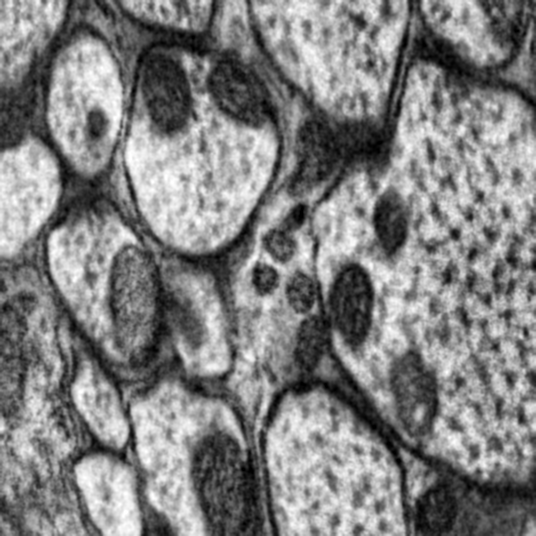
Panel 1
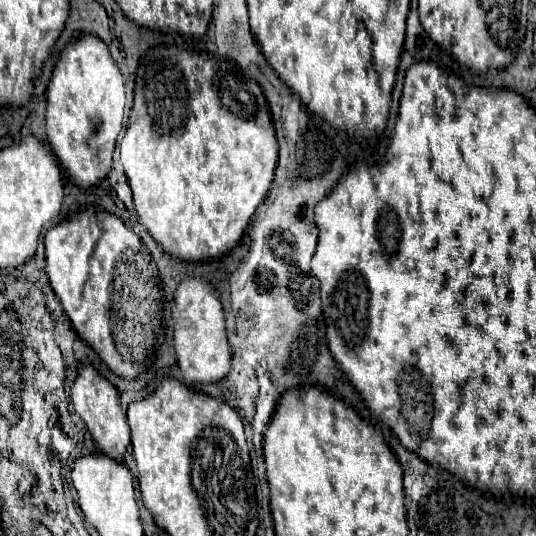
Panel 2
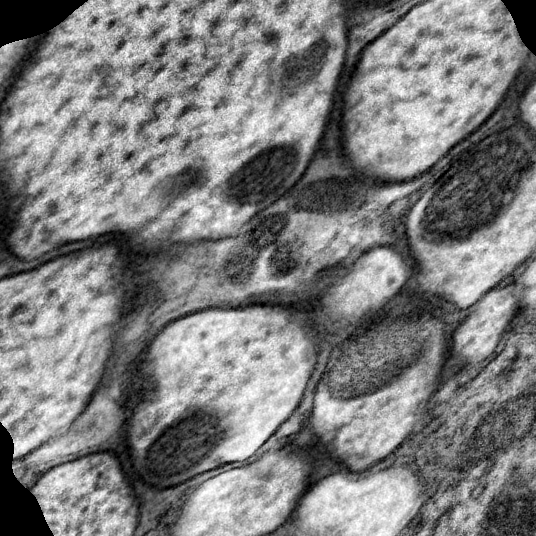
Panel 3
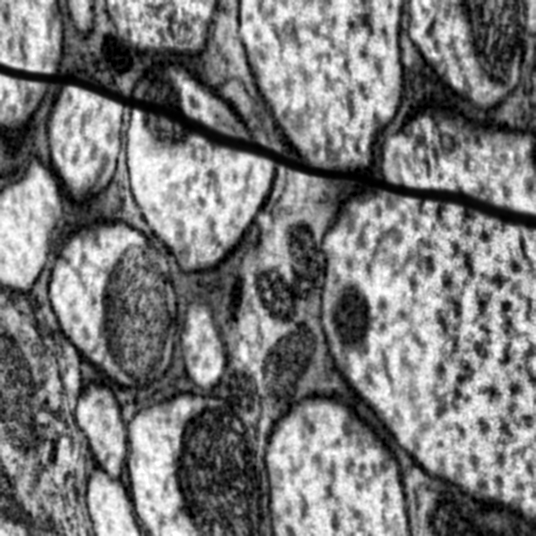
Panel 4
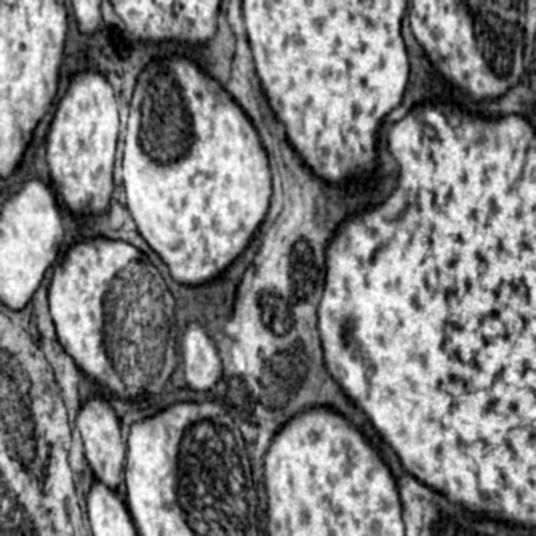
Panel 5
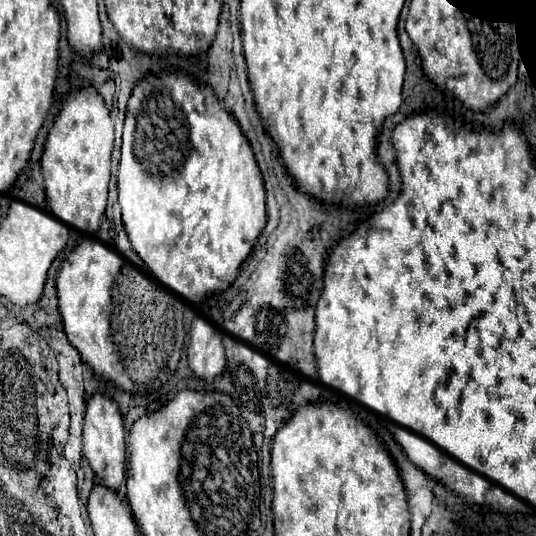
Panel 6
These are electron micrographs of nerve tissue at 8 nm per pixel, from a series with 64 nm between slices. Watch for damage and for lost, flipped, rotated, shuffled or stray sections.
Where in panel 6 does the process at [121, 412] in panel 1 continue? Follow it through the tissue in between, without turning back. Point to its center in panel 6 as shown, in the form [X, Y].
[104, 434]

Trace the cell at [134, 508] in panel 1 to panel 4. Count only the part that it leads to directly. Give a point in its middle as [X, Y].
[116, 531]

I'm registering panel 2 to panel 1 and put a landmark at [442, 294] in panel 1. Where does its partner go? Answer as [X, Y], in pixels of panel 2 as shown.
[442, 294]

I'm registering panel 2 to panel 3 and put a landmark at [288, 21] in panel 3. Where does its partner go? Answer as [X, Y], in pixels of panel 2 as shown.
[464, 419]

